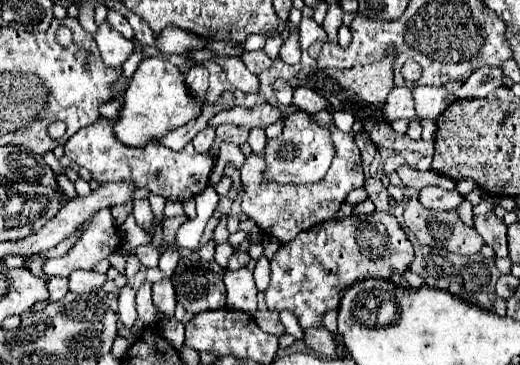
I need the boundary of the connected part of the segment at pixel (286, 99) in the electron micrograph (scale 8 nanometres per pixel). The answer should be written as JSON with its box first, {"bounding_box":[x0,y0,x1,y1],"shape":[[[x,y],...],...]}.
{"bounding_box":[274,81,294,105],"shape":[[[276,81],[274,83],[274,95],[282,105],[292,105],[292,97],[294,97],[294,87],[288,85],[286,81]]]}

